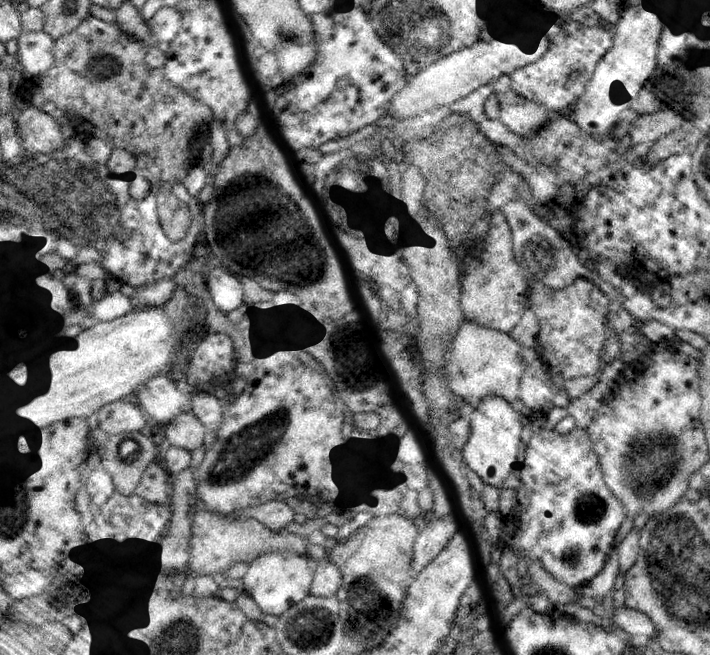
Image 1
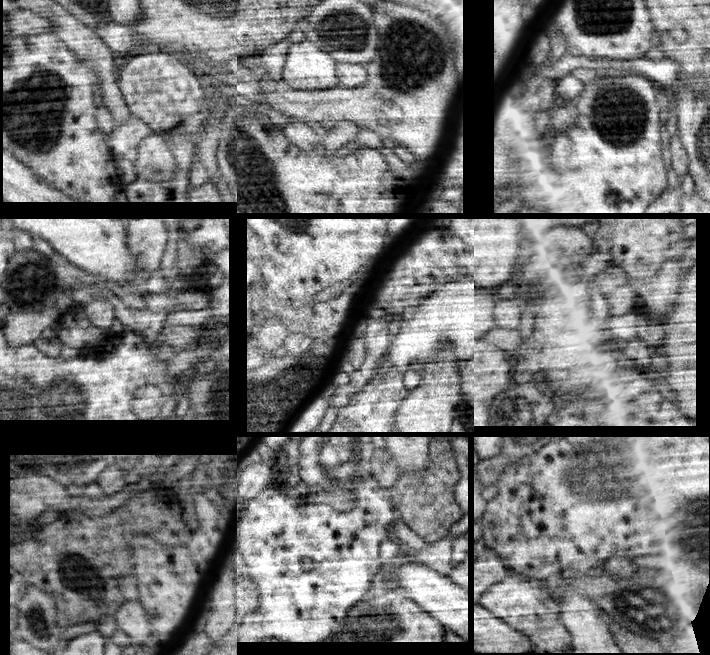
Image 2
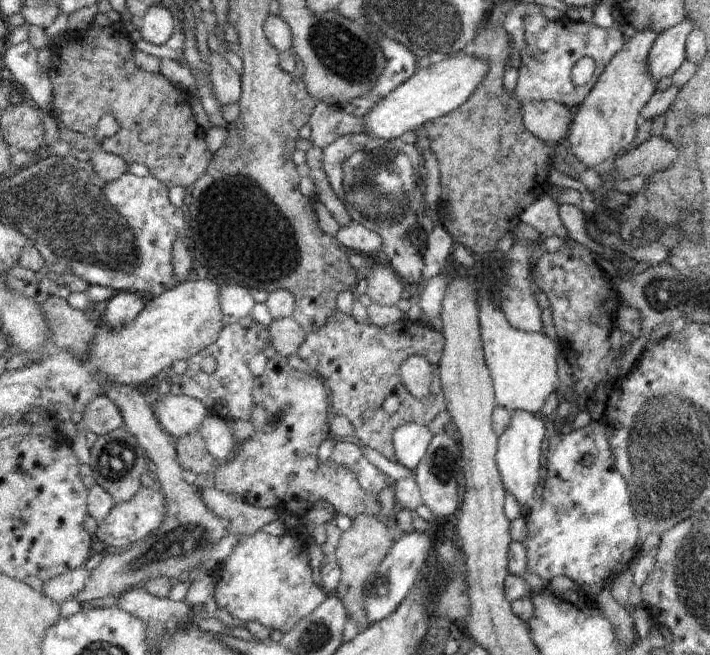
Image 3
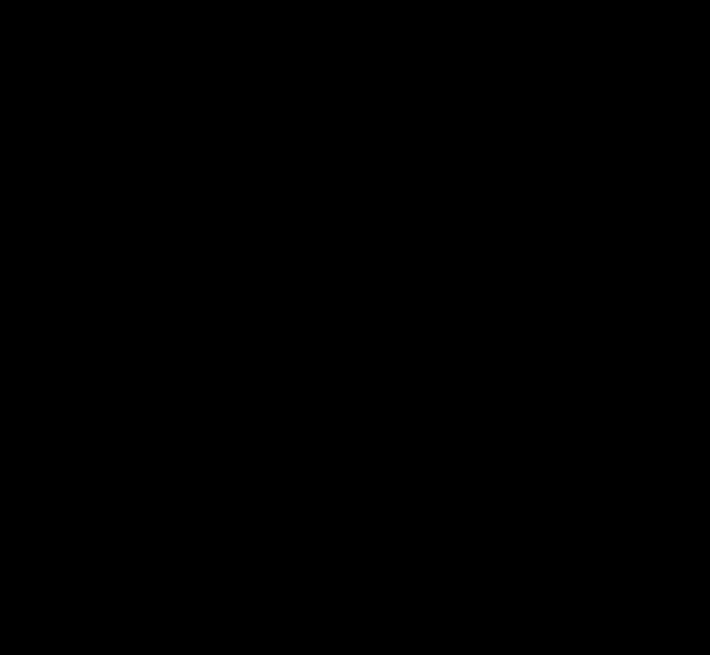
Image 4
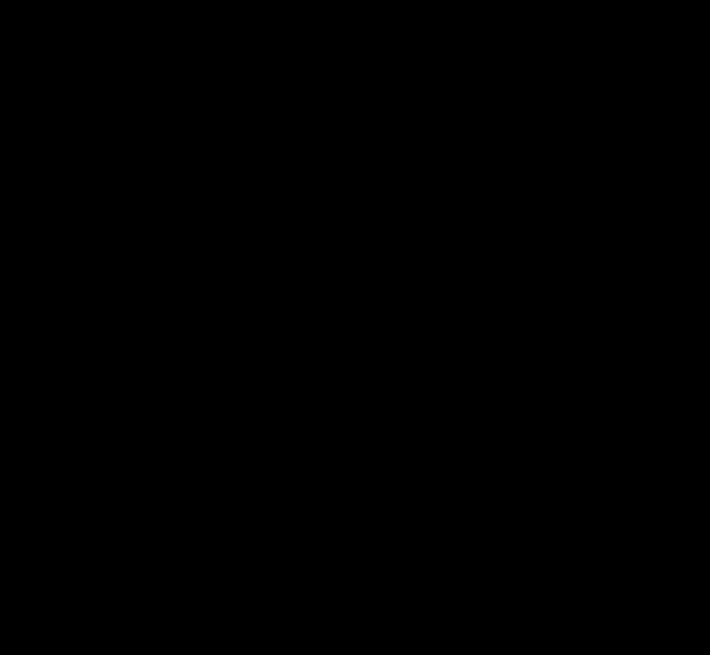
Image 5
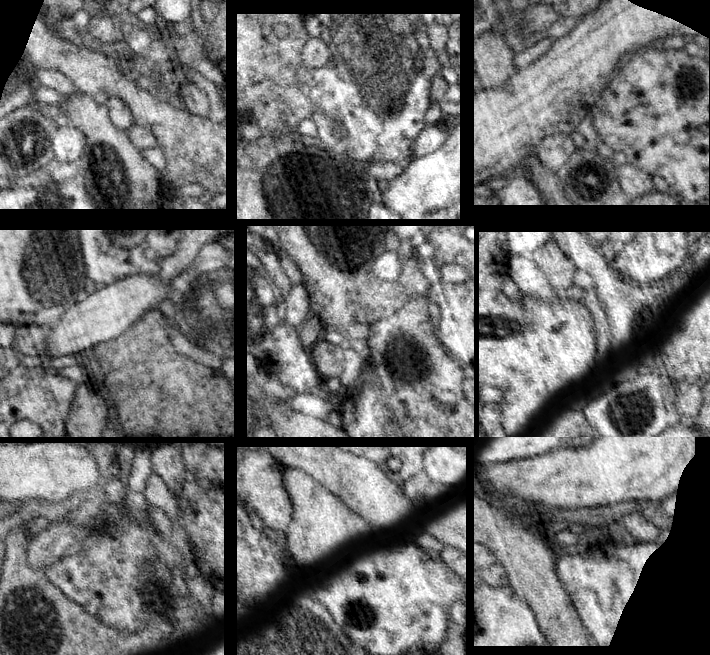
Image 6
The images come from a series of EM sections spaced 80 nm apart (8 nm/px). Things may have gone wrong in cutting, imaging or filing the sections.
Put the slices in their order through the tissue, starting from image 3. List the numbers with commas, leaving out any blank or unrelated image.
3, 6, 1, 2

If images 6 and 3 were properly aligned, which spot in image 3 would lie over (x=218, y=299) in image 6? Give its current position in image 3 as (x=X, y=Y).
(x=374, y=177)

